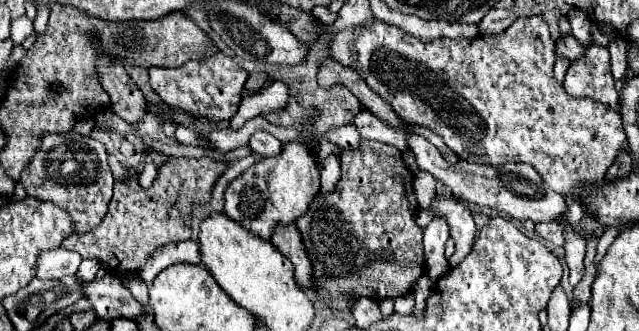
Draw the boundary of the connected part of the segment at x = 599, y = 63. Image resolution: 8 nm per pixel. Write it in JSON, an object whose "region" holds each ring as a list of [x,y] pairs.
{"region":[[[591,45],[581,59],[577,59],[577,61],[573,61],[569,65],[567,77],[563,79],[563,89],[569,95],[573,95],[573,97],[593,97],[595,101],[601,101],[607,107],[617,107],[617,99],[603,101],[603,89],[605,89],[605,85],[611,85],[611,91],[615,91],[613,89],[615,79],[611,75],[611,63],[609,63],[609,49],[603,47],[603,45]]]}

